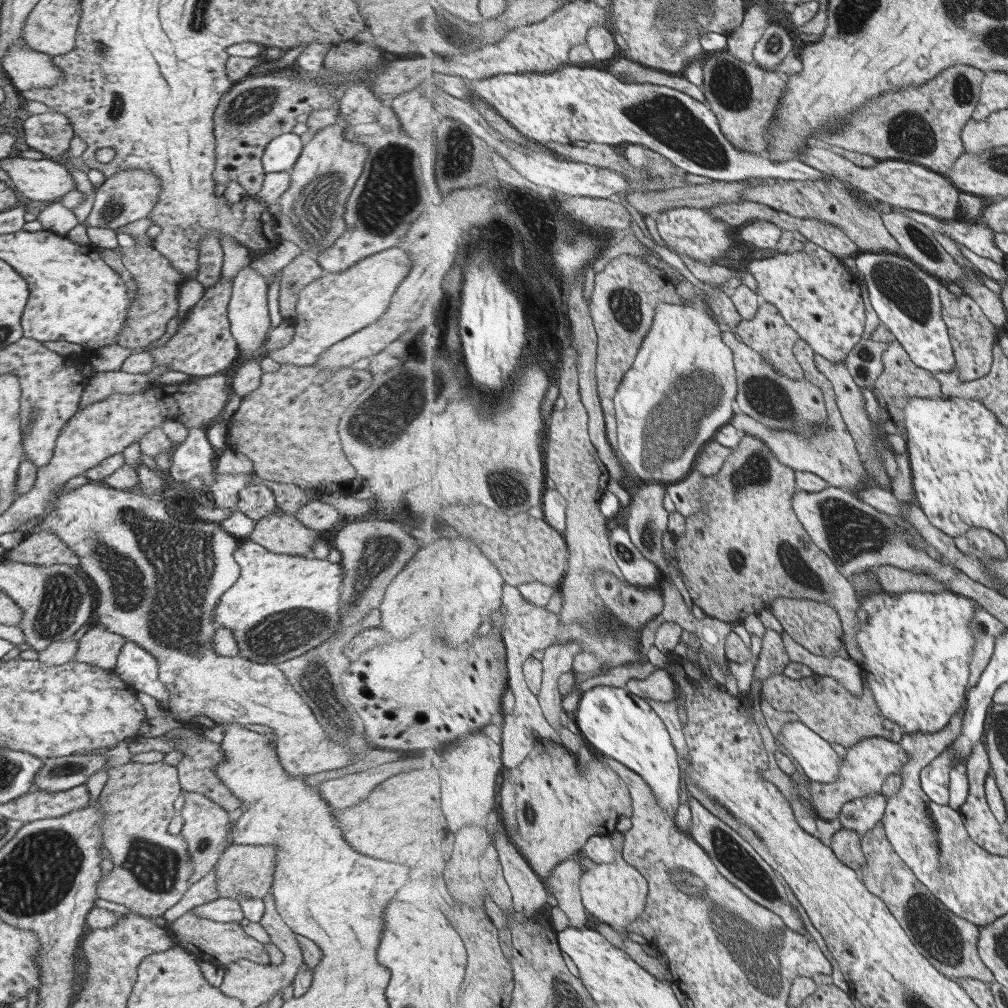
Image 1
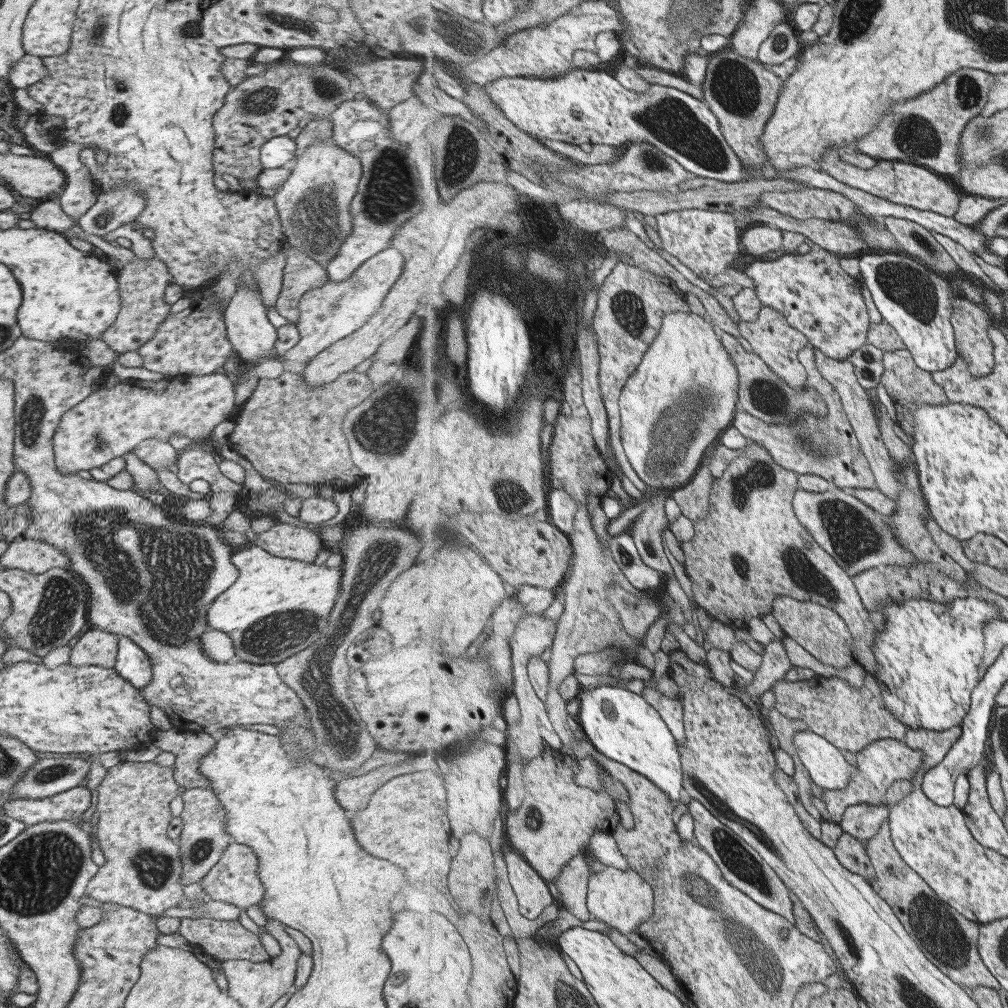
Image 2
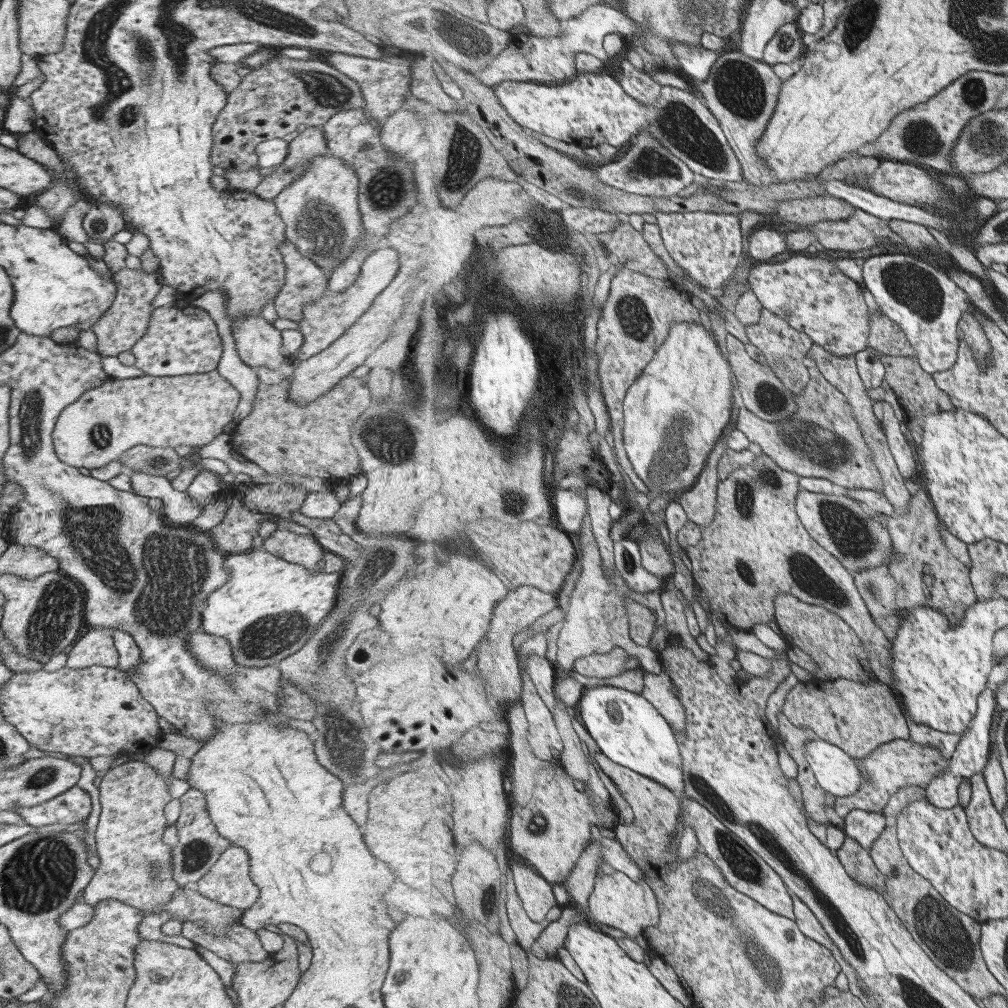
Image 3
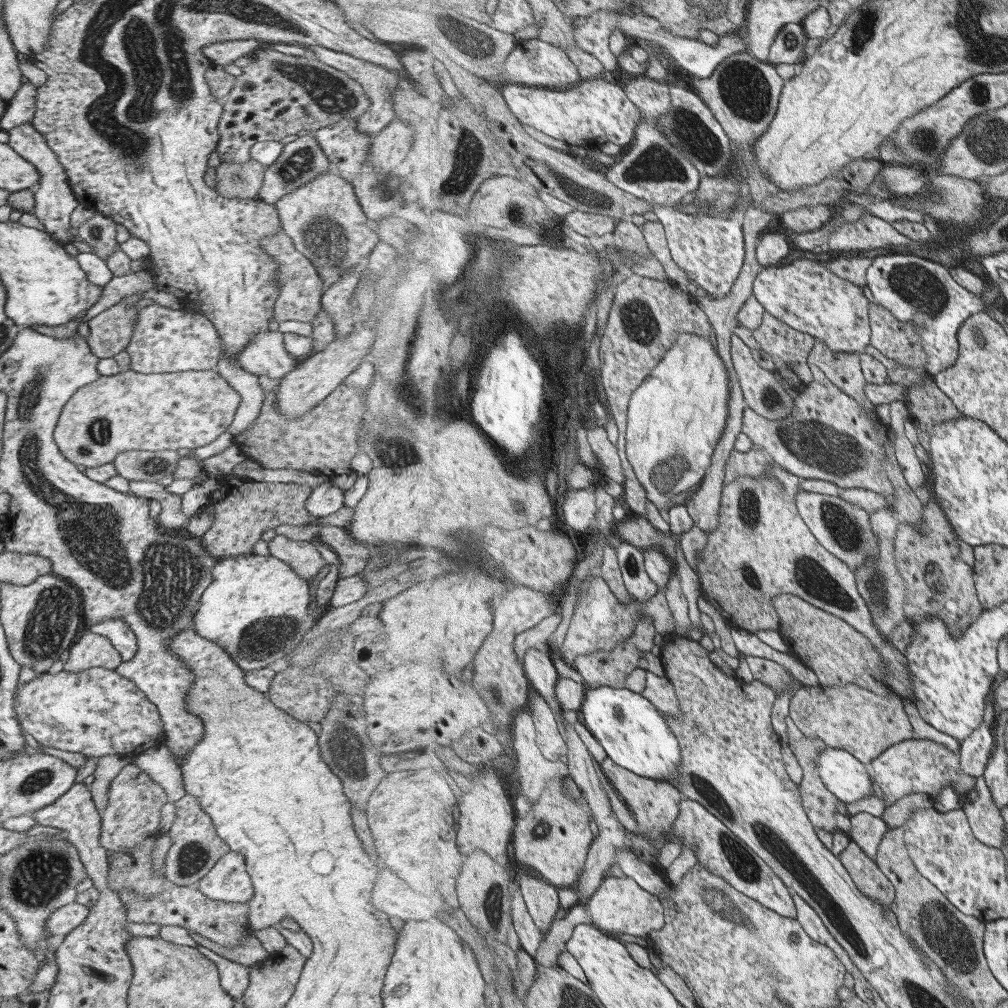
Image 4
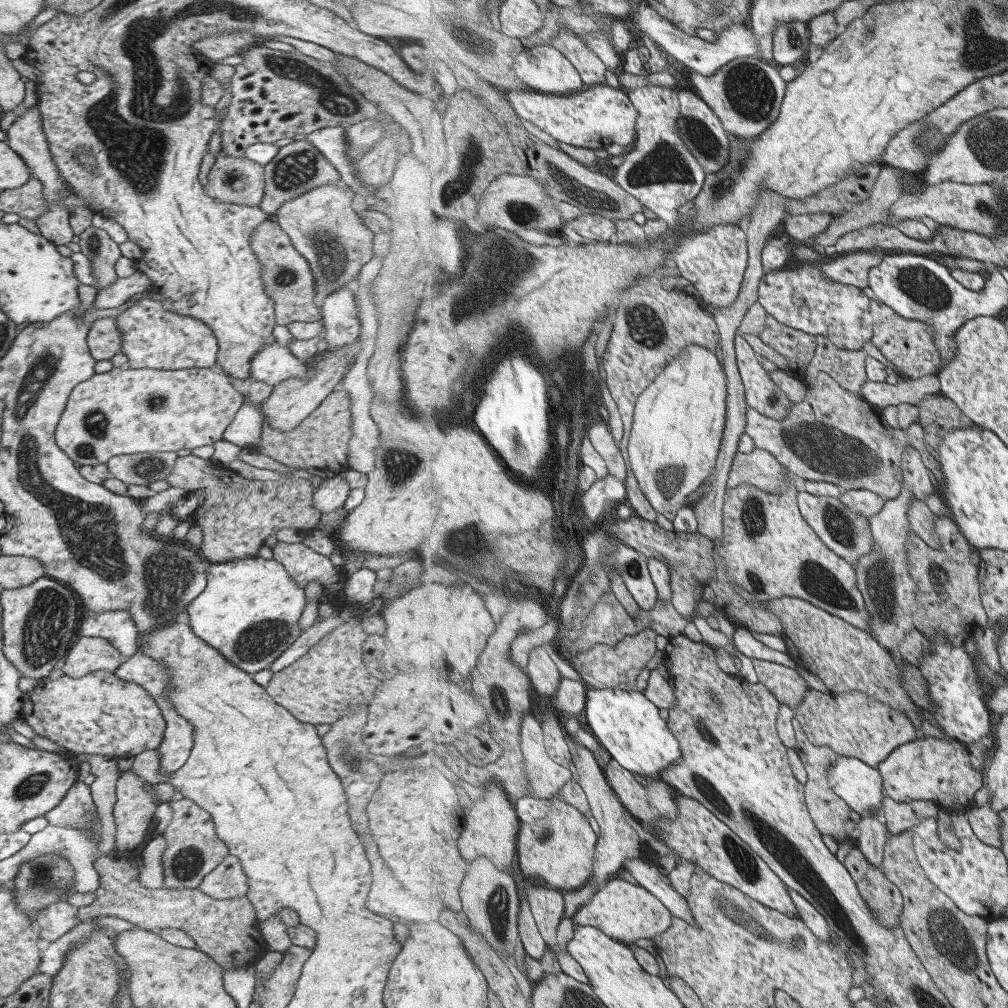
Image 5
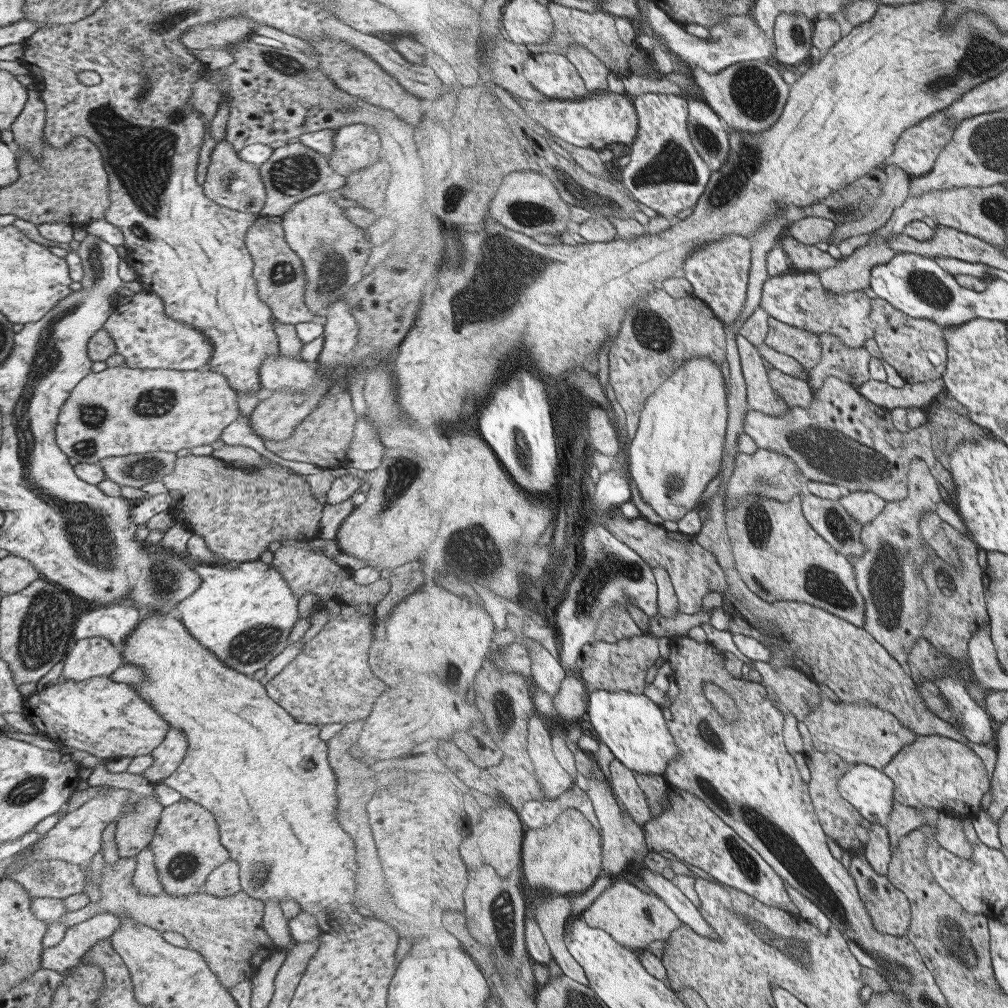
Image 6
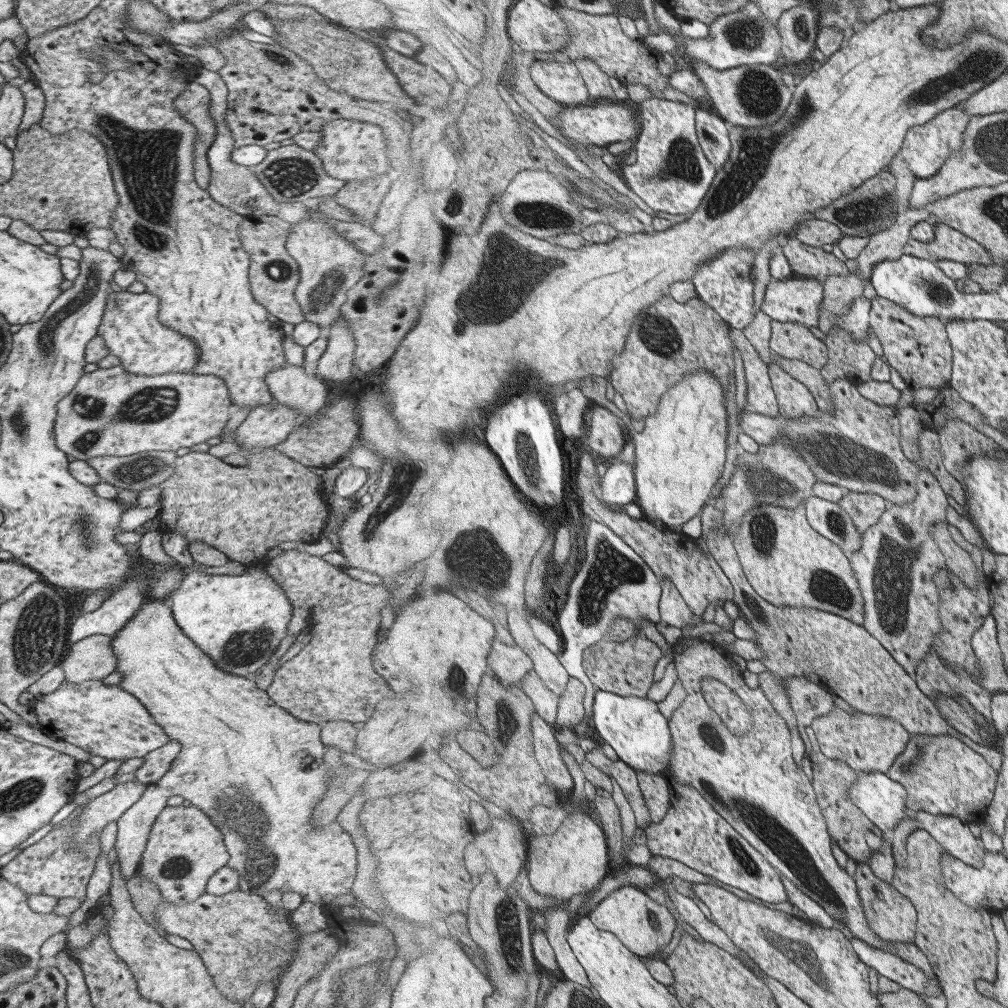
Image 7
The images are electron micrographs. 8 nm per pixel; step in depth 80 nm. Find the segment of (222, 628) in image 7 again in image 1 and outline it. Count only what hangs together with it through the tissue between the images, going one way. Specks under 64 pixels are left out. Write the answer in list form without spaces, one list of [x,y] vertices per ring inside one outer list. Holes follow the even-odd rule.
[[[248,539],[238,541],[232,557],[240,568],[239,576],[217,600],[212,610],[212,621],[217,627],[232,632],[237,641],[237,656],[256,664],[279,664],[317,648],[340,629],[339,617],[335,614],[338,612],[342,585],[342,570],[339,563],[331,563],[326,559],[317,560],[309,555],[269,552],[260,544]]]

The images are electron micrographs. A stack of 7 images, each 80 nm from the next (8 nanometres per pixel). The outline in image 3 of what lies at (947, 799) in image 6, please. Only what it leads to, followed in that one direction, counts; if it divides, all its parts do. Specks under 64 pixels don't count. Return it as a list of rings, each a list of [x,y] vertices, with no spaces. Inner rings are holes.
[[[897,739],[887,744],[882,744],[877,748],[873,754],[860,759],[865,769],[865,776],[868,778],[868,782],[863,780],[859,792],[855,792],[853,796],[833,796],[831,802],[836,814],[843,819],[856,808],[867,809],[871,812],[884,812],[886,804],[890,801],[893,795],[897,795],[901,788],[909,786],[919,786],[923,789],[927,789],[929,785],[932,785],[932,781],[937,779],[937,776],[941,775],[941,772],[945,772],[945,769],[950,765],[950,759],[944,757],[942,752],[935,748],[933,745],[927,745],[916,743],[913,740]]]

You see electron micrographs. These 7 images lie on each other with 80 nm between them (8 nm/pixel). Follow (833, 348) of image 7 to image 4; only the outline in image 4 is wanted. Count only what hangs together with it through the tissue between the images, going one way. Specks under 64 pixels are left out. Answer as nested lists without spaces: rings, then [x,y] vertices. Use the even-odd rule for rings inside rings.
[[[816,339],[808,362],[818,366],[825,374],[849,396],[857,399],[869,412],[877,410],[866,395],[864,387],[868,383],[865,378],[861,354],[837,352],[831,350],[825,341]]]

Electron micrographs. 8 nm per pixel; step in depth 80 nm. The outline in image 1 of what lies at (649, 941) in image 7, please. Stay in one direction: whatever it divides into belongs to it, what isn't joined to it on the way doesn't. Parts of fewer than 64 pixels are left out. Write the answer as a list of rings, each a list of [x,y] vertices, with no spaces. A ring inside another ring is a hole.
[[[616,830],[608,836],[615,846],[617,858],[614,862],[597,863],[595,867],[585,869],[581,877],[581,892],[584,905],[593,919],[610,924],[617,930],[625,931],[632,922],[644,915],[643,908],[647,906],[649,884],[645,880],[645,875],[624,859],[621,849],[624,839],[622,832]]]

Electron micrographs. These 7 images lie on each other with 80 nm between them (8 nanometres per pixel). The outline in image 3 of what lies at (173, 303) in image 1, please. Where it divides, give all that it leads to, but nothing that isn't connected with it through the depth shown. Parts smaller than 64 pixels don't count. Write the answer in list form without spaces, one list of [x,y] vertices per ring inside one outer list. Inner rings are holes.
[[[122,268],[112,273],[112,280],[116,284],[116,295],[113,304],[100,316],[90,330],[95,334],[95,346],[101,358],[117,356],[120,352],[129,350],[147,328],[147,321],[152,311],[150,302],[158,294],[162,280],[158,270],[153,273]]]

